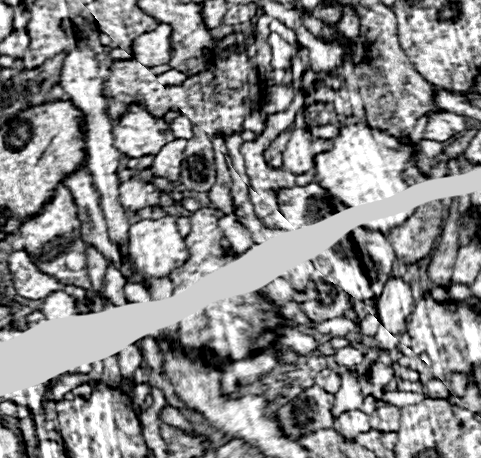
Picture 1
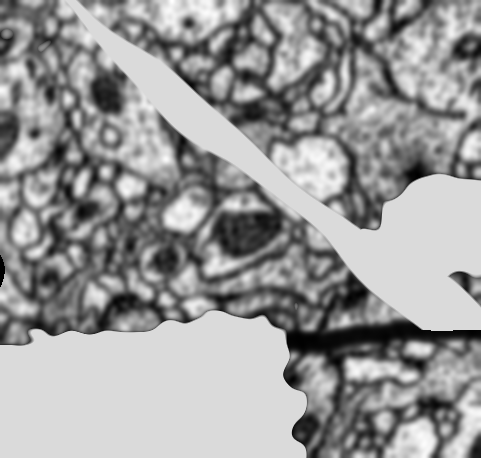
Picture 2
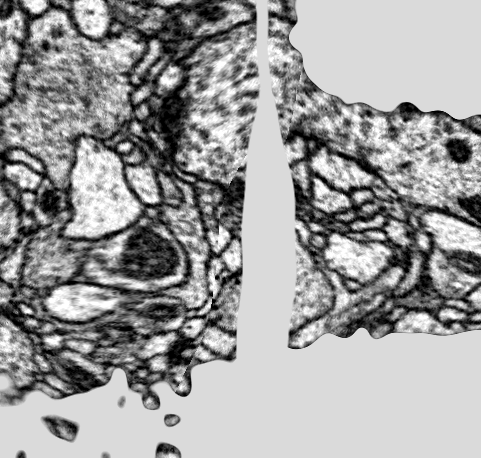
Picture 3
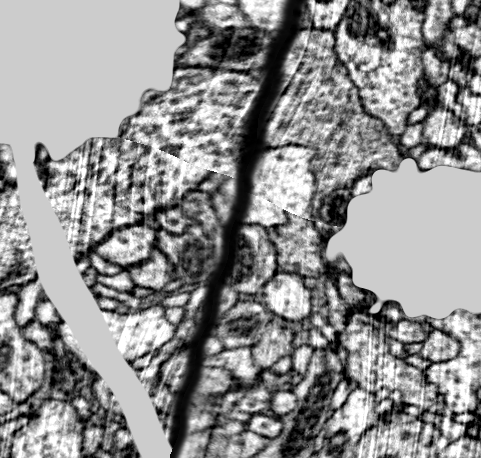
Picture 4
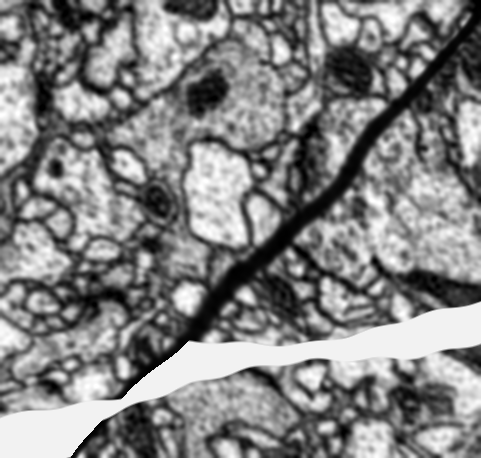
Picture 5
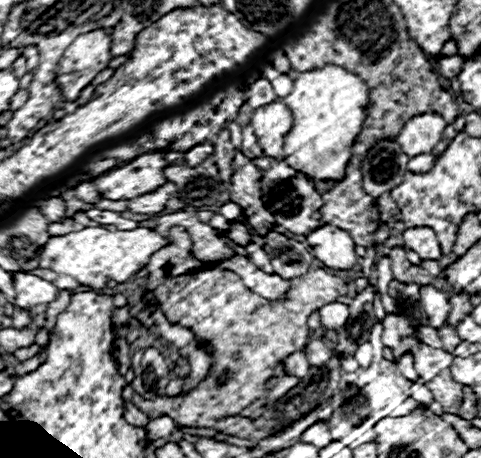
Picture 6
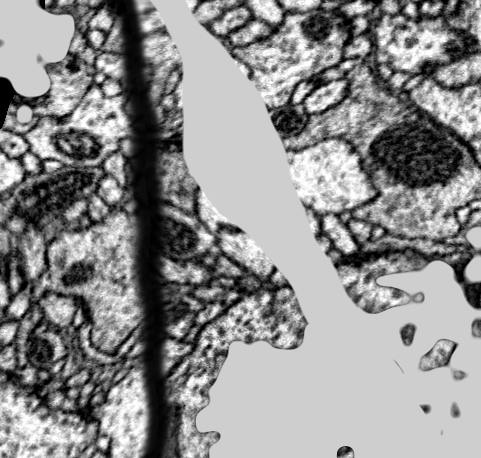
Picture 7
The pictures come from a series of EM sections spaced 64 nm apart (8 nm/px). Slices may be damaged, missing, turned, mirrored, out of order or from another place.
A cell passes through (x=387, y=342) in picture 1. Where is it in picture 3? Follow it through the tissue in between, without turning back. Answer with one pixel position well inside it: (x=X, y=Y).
(x=51, y=341)

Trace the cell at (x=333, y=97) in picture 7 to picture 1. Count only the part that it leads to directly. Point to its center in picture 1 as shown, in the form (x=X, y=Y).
(x=442, y=126)

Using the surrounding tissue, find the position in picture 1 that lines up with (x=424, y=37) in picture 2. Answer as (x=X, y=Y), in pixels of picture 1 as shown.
(x=463, y=47)

